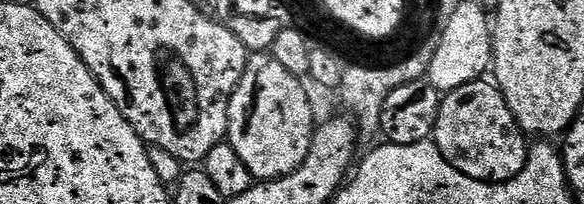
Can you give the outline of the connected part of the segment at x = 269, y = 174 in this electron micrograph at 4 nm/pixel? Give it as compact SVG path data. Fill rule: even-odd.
M258 52L249 59L246 75L230 98L228 141L256 180L283 178L297 170L308 156L316 121L314 106L302 82L303 79L288 72L284 64Z

